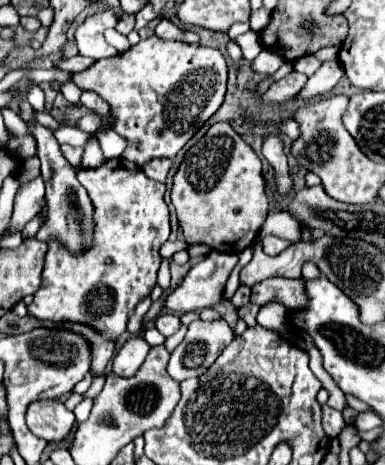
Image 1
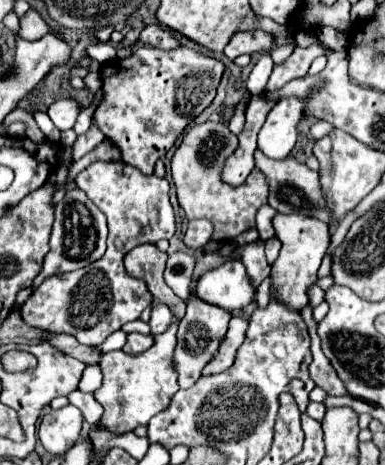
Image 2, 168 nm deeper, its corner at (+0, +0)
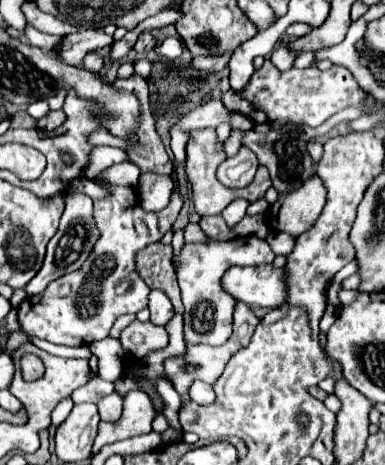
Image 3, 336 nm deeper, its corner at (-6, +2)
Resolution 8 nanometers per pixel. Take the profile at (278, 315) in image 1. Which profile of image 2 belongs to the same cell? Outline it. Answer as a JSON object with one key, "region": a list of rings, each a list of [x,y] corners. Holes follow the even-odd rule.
{"region":[[[266,278],[257,289],[256,302],[259,308],[265,308],[270,300],[271,279]]]}

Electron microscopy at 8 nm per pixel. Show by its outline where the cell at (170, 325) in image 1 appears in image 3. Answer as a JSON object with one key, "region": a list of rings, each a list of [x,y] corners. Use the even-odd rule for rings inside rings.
{"region":[[[151,290],[149,306],[147,308],[151,312],[151,322],[157,324],[157,326],[165,326],[171,320],[171,316],[175,314],[173,312],[173,304],[167,298],[167,294],[159,292],[159,290]]]}

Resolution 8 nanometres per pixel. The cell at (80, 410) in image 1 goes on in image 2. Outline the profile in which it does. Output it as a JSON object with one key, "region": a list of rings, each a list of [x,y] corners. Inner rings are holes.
{"region":[[[87,366],[85,374],[79,382],[79,390],[81,392],[95,392],[101,386],[101,372],[97,366]]]}

